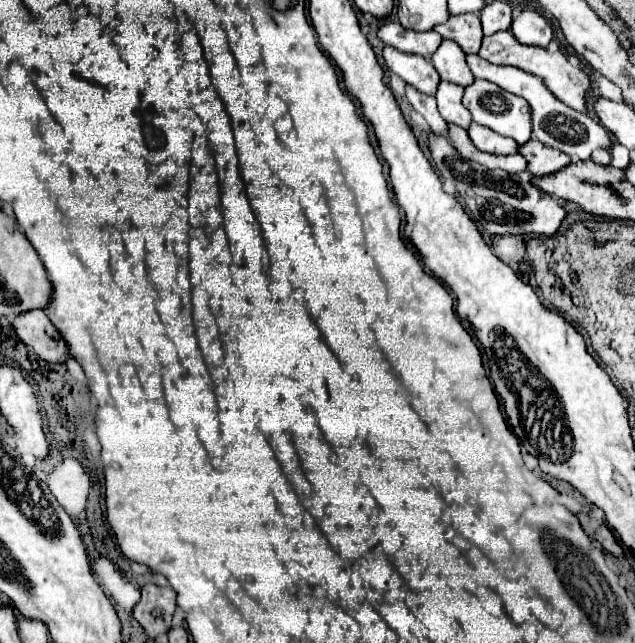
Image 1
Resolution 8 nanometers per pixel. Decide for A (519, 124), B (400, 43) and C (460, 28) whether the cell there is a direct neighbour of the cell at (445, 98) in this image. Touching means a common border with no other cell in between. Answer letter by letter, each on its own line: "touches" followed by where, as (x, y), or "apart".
A: touches (465, 106)
B: apart
C: apart

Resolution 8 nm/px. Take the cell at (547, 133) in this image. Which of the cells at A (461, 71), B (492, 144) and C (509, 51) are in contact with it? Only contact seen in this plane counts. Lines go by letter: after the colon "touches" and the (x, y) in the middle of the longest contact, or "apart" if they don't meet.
A: touches (469, 67)
B: apart
C: touches (535, 75)

